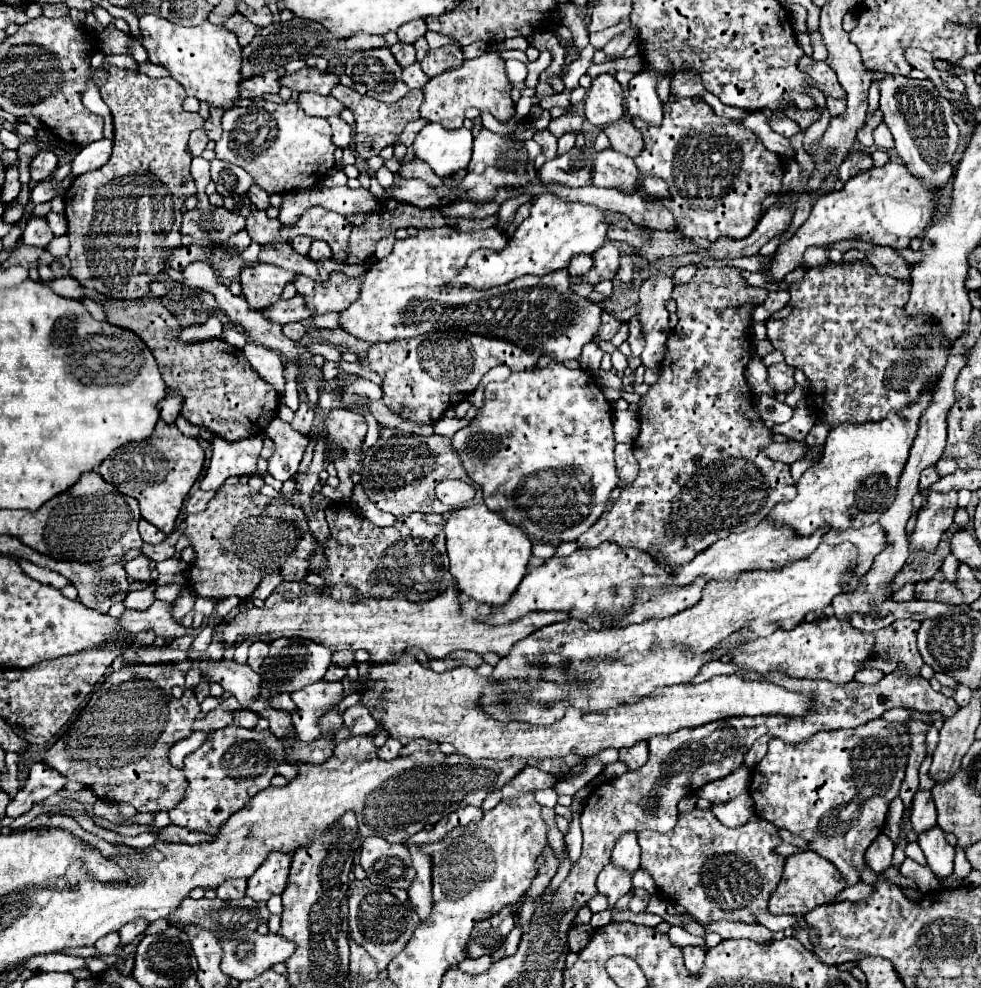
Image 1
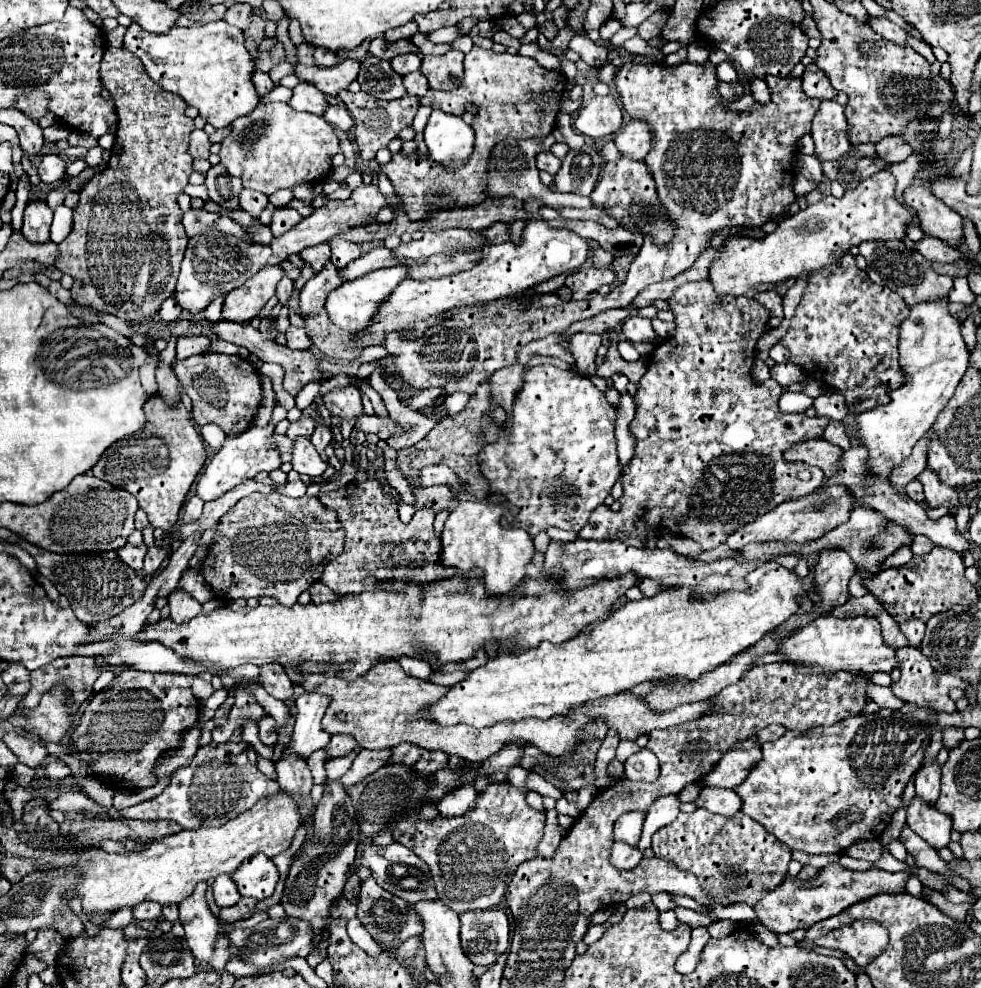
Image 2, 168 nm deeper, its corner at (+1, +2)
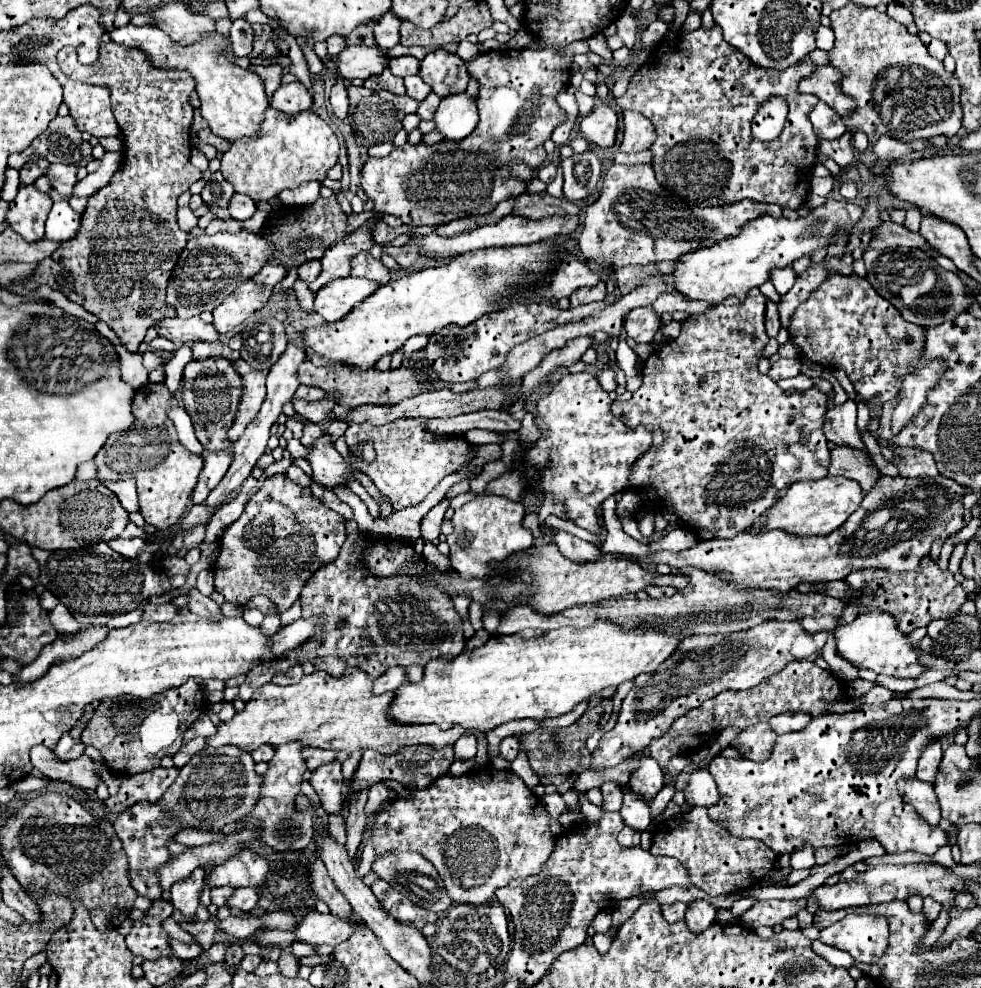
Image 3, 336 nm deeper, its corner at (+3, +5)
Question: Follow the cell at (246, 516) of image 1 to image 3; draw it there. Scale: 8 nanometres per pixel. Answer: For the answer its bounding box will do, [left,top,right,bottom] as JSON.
[213,474,345,612]

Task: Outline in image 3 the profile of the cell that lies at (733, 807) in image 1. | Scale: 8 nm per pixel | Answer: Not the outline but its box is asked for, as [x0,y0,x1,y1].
[683,768,719,806]

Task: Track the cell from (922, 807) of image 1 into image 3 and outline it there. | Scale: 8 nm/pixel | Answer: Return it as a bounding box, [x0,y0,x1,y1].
[917,740,943,782]

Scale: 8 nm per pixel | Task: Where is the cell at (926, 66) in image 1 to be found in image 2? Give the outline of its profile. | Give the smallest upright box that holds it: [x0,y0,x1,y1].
[869,17,909,45]

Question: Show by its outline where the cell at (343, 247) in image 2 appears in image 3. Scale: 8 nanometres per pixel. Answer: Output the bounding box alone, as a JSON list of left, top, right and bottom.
[351,252,391,286]

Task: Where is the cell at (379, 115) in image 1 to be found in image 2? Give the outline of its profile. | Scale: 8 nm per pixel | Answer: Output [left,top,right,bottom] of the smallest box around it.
[337,89,419,161]

